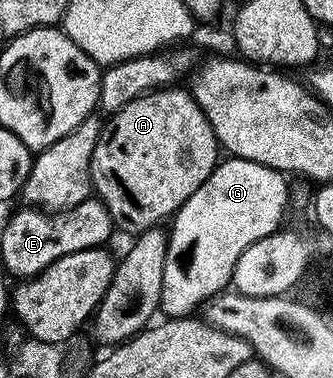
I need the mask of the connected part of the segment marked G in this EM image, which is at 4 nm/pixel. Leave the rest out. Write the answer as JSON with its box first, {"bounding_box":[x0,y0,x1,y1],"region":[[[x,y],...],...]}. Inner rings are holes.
{"bounding_box":[159,157,287,318],"region":[[[231,157],[220,160],[209,179],[205,179],[205,183],[201,183],[201,187],[197,187],[189,199],[185,199],[170,222],[172,225],[165,251],[165,279],[161,287],[159,308],[168,318],[192,316],[198,305],[199,308],[206,306],[211,298],[218,297],[232,284],[234,265],[241,253],[250,244],[265,239],[280,228],[279,220],[287,209],[287,181],[284,174],[277,169],[270,169],[268,165]]]}

